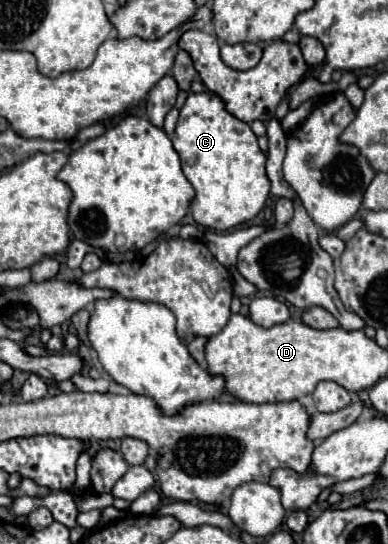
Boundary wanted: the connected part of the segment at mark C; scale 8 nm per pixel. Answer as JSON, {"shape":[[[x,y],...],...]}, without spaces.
{"shape":[[[209,91],[189,93],[171,141],[181,157],[183,173],[195,189],[191,213],[201,227],[227,231],[257,217],[271,187],[265,175],[267,157],[261,153],[251,127],[229,115],[217,95]]]}

